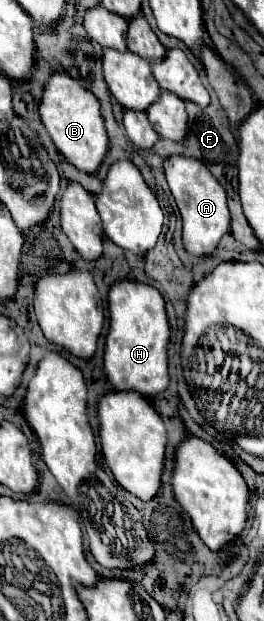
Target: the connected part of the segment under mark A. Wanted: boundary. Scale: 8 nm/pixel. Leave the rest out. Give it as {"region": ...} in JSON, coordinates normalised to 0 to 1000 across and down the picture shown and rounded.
{"region":[[[655,250],[625,259],[625,285],[693,353],[693,395],[708,407],[754,417],[792,414],[830,395],[837,382],[867,372],[867,337],[837,295],[769,262],[693,250]]]}

